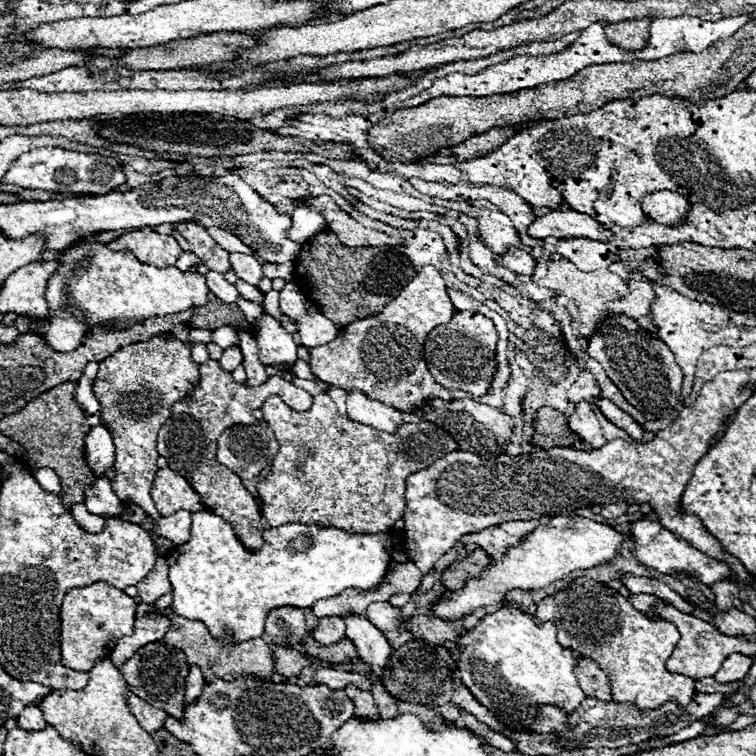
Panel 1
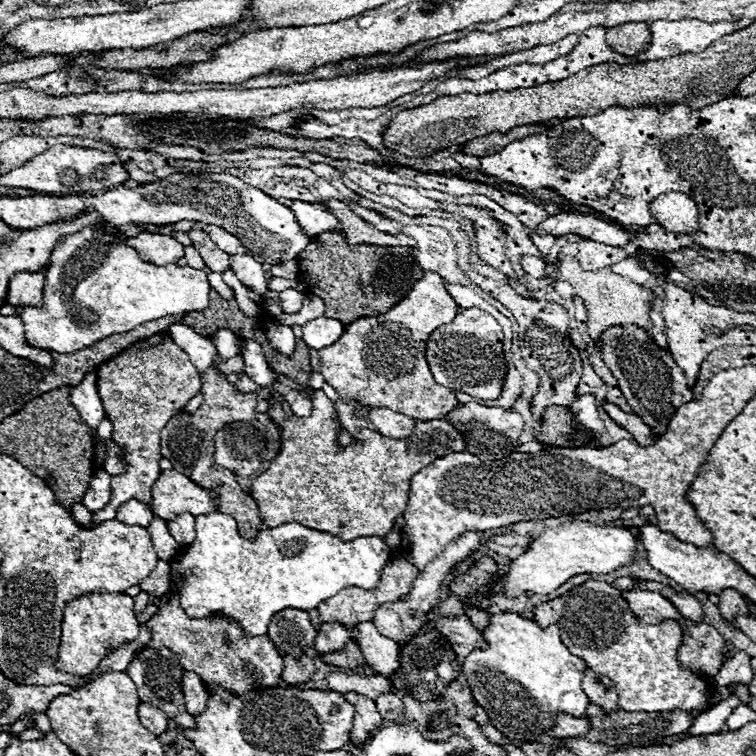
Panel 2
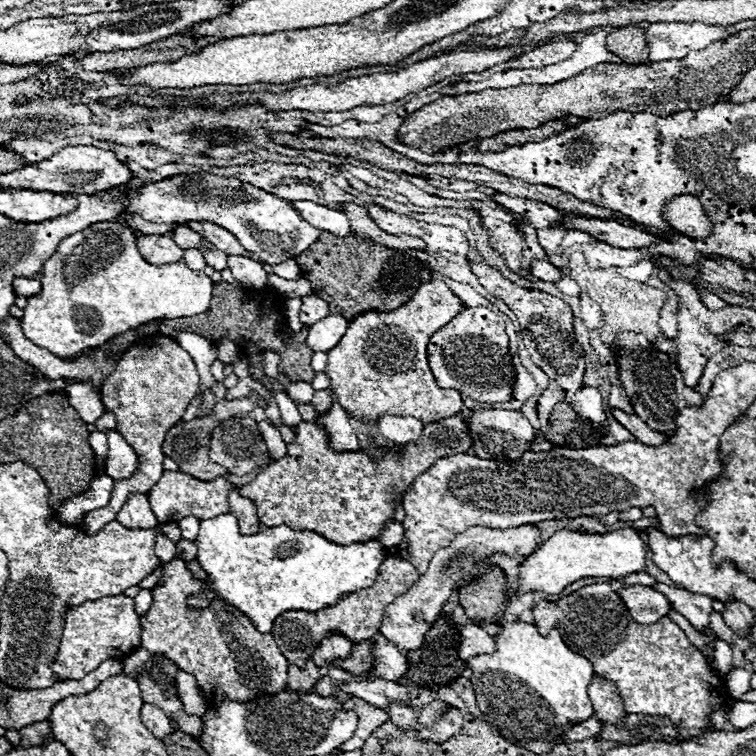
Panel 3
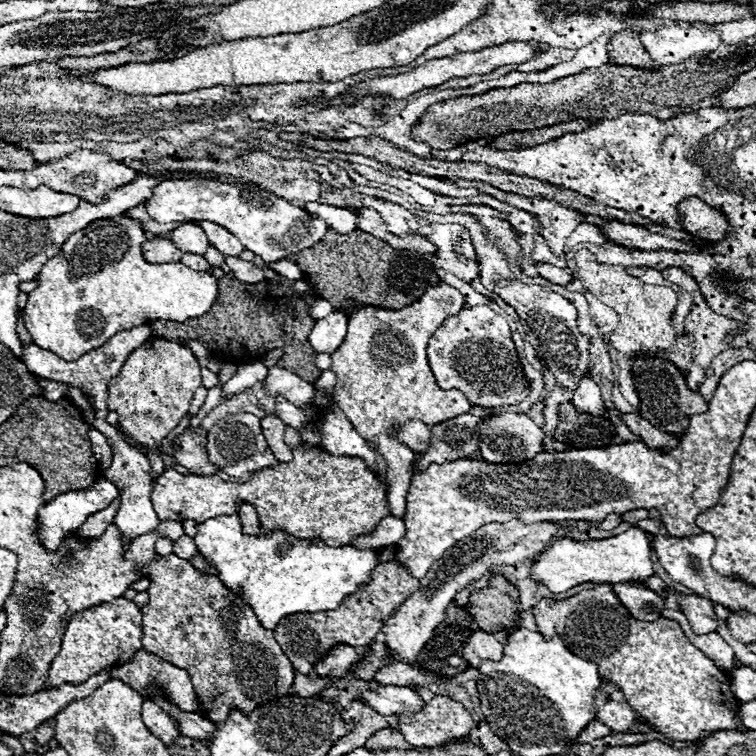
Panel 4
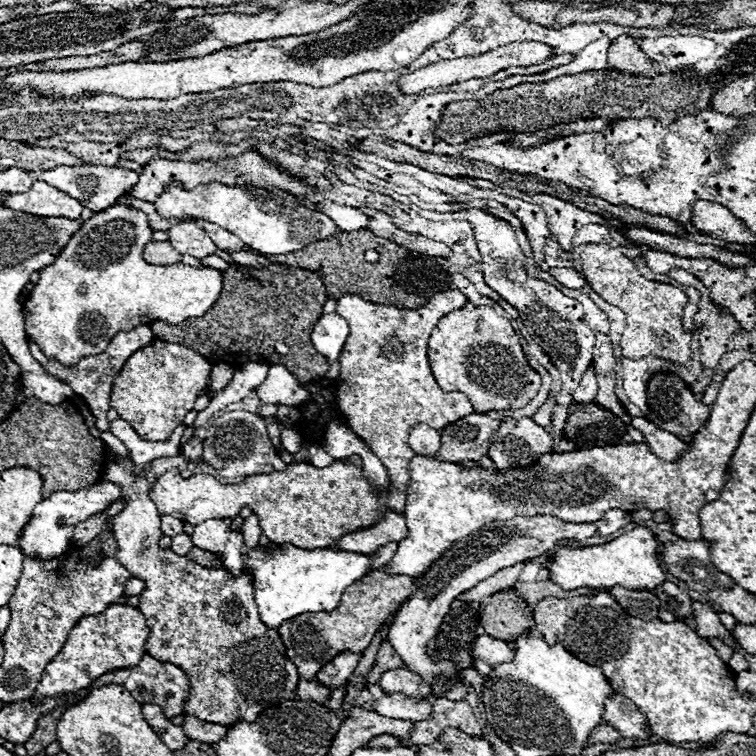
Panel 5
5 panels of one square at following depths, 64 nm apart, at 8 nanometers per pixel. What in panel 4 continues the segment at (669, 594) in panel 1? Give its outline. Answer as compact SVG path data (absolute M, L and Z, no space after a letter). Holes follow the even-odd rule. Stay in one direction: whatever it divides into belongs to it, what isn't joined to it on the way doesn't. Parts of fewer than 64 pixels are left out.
M678 590L672 592L676 594L680 610L690 620L690 626L696 634L710 634L716 630L714 602L710 598L704 598L700 594L682 594Z

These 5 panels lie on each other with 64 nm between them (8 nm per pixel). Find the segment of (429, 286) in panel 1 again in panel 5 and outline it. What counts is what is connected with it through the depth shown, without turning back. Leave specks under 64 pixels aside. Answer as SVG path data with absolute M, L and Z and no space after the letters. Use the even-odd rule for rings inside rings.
M452 288L432 294L422 308L404 308L400 312L396 312L394 306L364 302L350 294L338 300L336 312L348 320L350 334L338 356L340 376L336 384L336 404L350 428L380 456L392 482L384 504L396 514L402 514L406 506L410 482L408 464L414 458L408 446L408 430L412 424L424 422L430 428L444 428L444 424L474 412L462 392L442 392L438 388L426 356L428 338L440 318L464 304L466 296Z

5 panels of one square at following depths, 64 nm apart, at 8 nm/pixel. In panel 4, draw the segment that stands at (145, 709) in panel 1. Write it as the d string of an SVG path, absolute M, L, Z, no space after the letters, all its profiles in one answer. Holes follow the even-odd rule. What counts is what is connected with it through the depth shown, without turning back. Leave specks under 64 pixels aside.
M150 700L142 704L142 722L158 740L164 740L164 744L172 744L172 740L178 736L178 728L174 720Z

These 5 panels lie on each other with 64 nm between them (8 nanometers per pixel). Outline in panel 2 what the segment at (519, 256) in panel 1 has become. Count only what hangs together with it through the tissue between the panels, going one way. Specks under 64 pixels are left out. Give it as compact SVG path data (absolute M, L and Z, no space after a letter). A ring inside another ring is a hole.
M520 256L520 266L522 266L522 270L524 270L526 274L532 274L534 278L544 278L544 276L548 276L542 258L536 258L536 256Z

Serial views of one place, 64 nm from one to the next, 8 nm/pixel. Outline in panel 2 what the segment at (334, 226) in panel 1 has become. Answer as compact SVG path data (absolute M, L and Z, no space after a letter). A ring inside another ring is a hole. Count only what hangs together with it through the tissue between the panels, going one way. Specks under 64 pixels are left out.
M326 200L326 210L334 214L340 220L342 236L348 244L374 244L374 246L414 246L416 242L404 234L400 236L388 236L386 232L380 232L372 226L368 226L362 218L358 218L344 202L338 200Z

